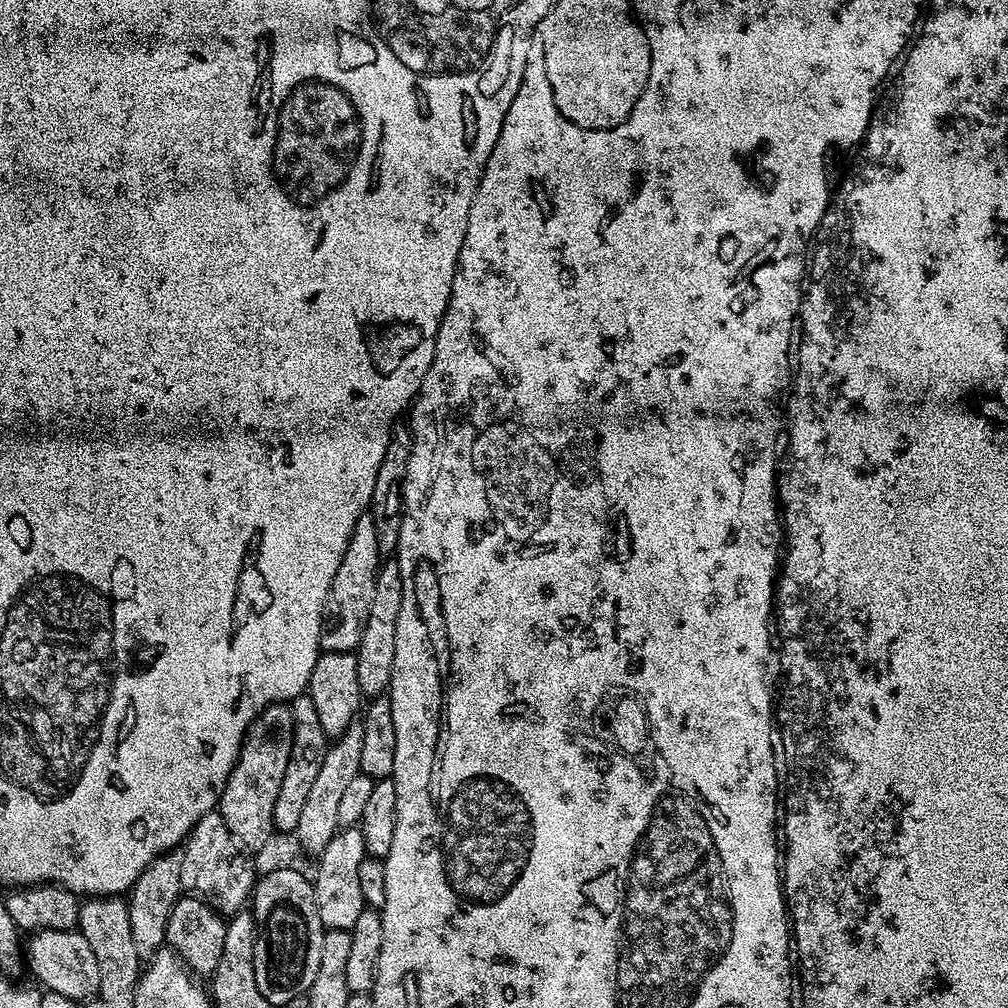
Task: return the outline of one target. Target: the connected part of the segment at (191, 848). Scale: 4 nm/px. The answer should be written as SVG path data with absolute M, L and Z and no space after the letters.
M219 811L207 812L192 827L188 839L182 845L182 851L184 857L180 867L180 886L185 893L207 900L208 905L225 918L245 911L252 890L256 887L258 871L243 856L245 853L230 834L230 830L226 830L226 822L220 817Z

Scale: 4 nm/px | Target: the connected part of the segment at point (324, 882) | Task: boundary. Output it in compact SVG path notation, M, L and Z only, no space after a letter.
M344 826L330 838L330 846L320 853L316 864L316 876L312 880L314 898L318 902L318 918L322 918L325 929L350 930L358 914L366 907L358 883L358 866L362 866L366 855L366 842L362 840L359 827Z

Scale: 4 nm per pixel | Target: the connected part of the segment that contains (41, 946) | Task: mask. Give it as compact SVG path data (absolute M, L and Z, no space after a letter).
M42 930L26 944L26 968L29 968L45 985L47 991L66 994L66 998L77 1002L93 999L100 990L98 958L90 950L90 942L79 930Z

